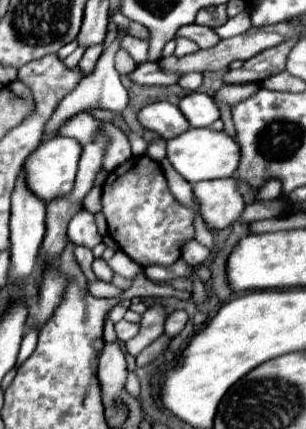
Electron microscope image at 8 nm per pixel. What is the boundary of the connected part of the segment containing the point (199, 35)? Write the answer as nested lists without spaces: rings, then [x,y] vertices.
[[[189,23],[189,25],[179,27],[177,37],[191,39],[191,41],[195,41],[201,49],[209,49],[209,47],[213,47],[213,45],[219,41],[219,37],[217,37],[217,33],[215,33],[213,29],[203,27],[203,25],[197,25],[197,23]]]

